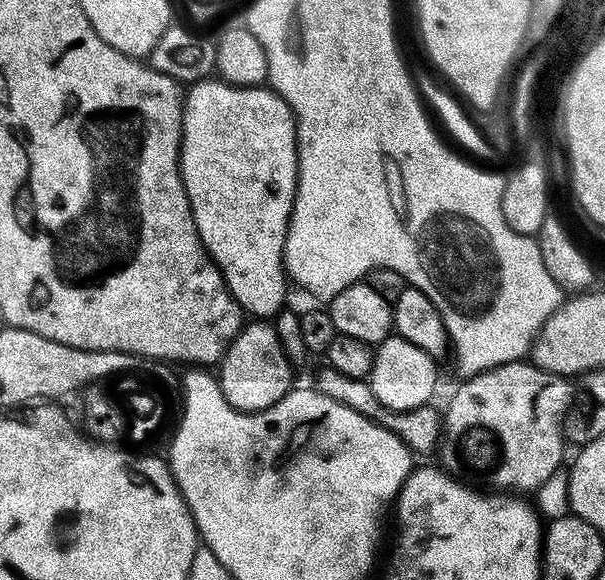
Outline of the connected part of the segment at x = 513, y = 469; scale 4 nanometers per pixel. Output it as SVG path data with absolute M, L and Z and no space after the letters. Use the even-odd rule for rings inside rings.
M525 360L500 364L460 382L462 384L454 390L449 400L449 409L443 412L443 435L439 441L440 467L454 478L476 482L505 494L536 493L562 467L561 459L565 456L567 445L565 421L575 404L574 385L572 388L569 385L572 383L566 377L556 376Z

